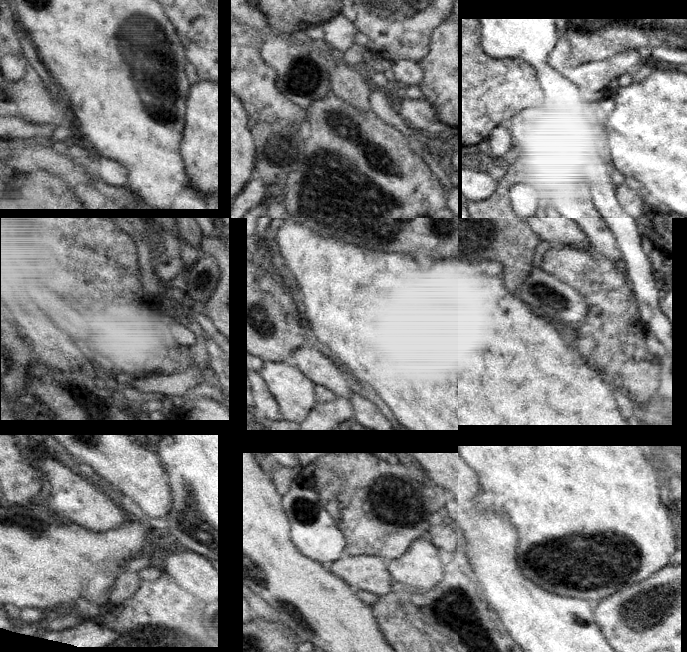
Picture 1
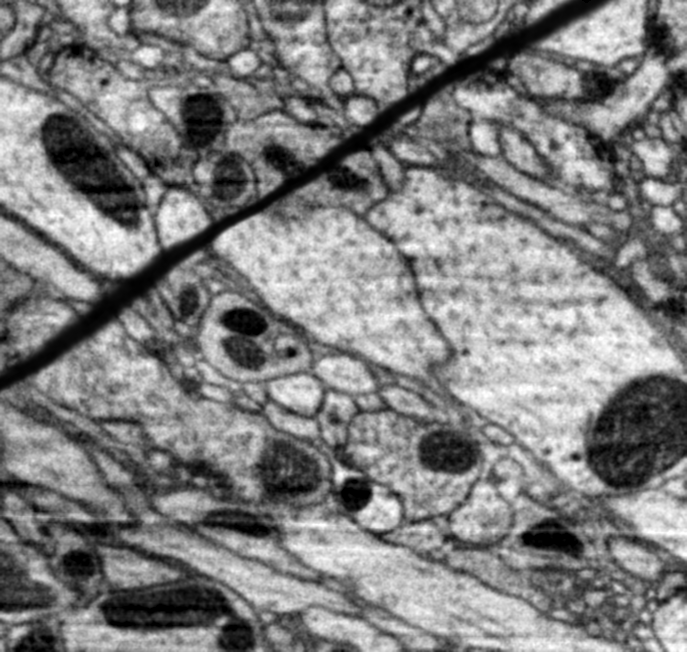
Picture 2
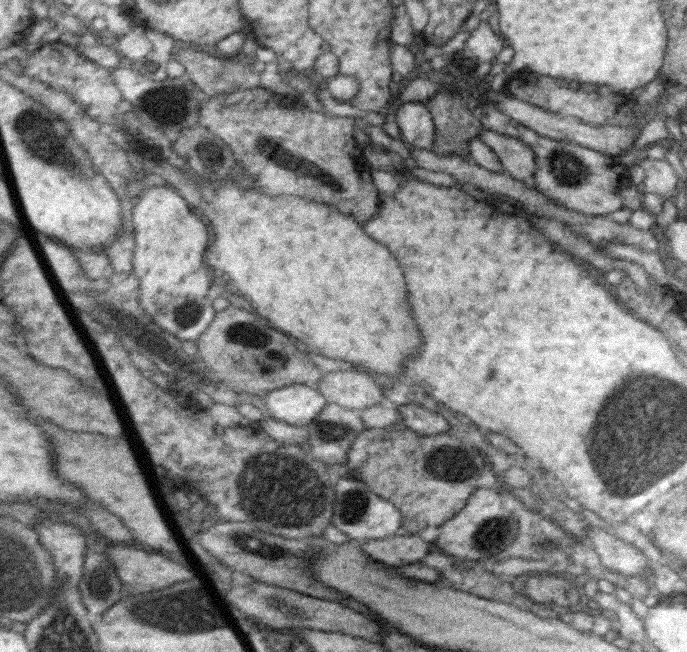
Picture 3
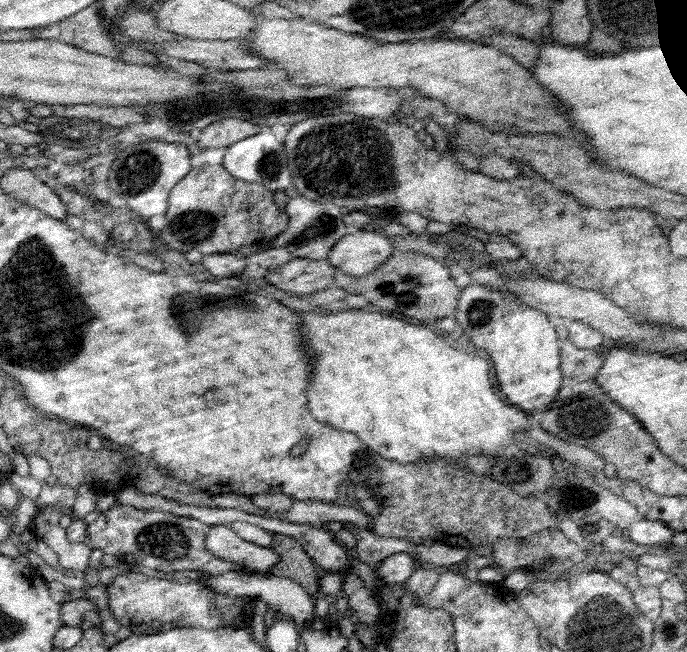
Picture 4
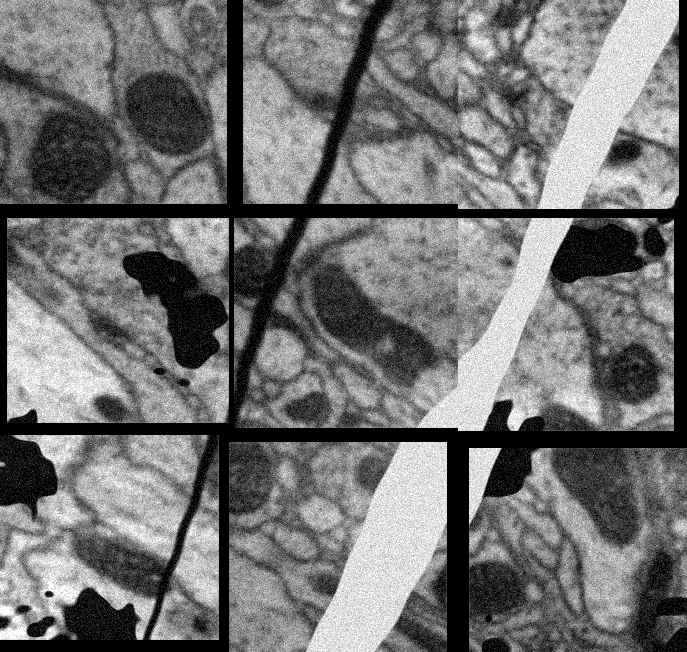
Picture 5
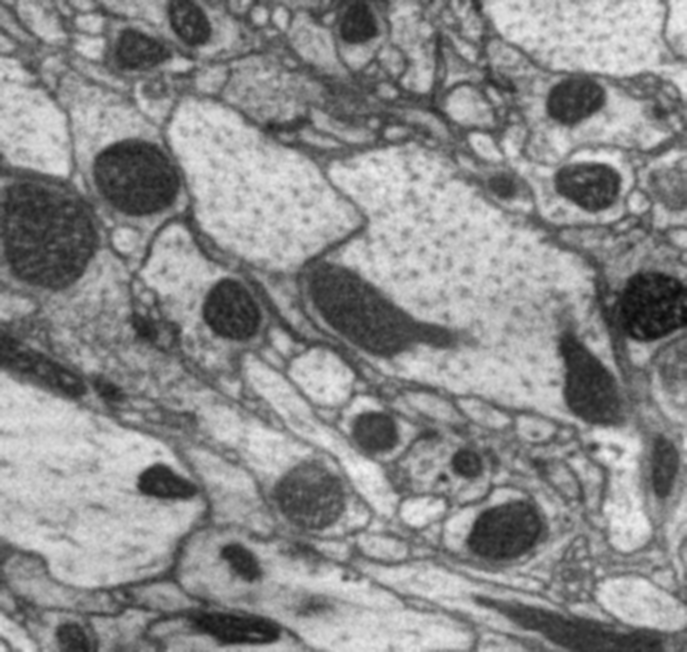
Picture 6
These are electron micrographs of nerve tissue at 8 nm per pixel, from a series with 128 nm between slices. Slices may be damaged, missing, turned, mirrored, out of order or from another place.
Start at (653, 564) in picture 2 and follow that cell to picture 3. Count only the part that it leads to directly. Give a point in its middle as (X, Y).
(620, 556)

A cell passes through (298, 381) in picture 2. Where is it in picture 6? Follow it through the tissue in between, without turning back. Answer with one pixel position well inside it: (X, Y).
(326, 379)

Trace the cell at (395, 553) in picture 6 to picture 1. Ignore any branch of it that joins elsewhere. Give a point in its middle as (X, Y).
(371, 574)

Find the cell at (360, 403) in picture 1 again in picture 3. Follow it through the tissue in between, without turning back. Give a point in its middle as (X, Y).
(426, 423)

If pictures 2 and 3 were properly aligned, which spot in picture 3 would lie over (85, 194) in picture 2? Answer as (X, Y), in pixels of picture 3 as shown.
(53, 175)

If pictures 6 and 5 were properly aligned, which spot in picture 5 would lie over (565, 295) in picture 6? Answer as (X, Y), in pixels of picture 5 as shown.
(550, 342)

